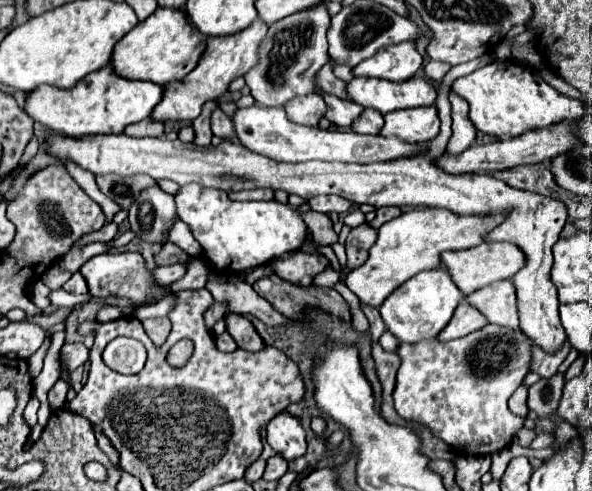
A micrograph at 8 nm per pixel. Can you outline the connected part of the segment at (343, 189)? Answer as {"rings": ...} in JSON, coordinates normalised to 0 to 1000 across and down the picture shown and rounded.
{"rings":[[[887,61],[883,69],[850,81],[840,98],[836,98],[836,118],[833,110],[819,110],[799,122],[799,126],[780,128],[779,134],[764,136],[748,159],[745,177],[740,185],[736,216],[740,222],[742,242],[745,248],[742,273],[726,287],[726,310],[718,318],[698,318],[698,322],[677,322],[677,326],[664,326],[664,330],[640,330],[640,334],[576,334],[576,330],[508,330],[508,334],[481,334],[481,330],[465,330],[451,318],[438,318],[431,310],[417,310],[417,301],[410,301],[400,289],[373,289],[370,297],[350,297],[350,301],[336,301],[333,293],[316,293],[306,285],[282,285],[282,281],[225,281],[215,273],[157,273],[157,277],[144,277],[144,281],[110,281],[110,277],[96,277],[96,273],[79,273],[69,293],[76,297],[76,310],[96,326],[120,326],[130,338],[137,338],[140,346],[164,354],[201,354],[201,358],[228,358],[228,354],[248,354],[262,367],[292,367],[302,379],[333,371],[340,379],[350,383],[370,383],[380,391],[394,391],[394,387],[421,387],[421,383],[458,383],[458,387],[481,387],[485,395],[502,395],[512,407],[542,399],[542,395],[573,395],[579,403],[590,403],[600,415],[630,415],[630,420],[728,420],[728,424],[752,424],[762,428],[775,440],[829,440],[829,436],[846,436],[856,432],[853,448],[836,460],[823,481],[819,493],[863,493],[870,501],[877,501],[887,517],[887,542],[863,566],[863,574],[870,578],[873,591],[873,631],[877,631],[877,652],[880,652],[880,672],[900,692],[900,701],[910,701],[917,713],[924,717],[938,717],[958,688],[951,664],[948,664],[948,648],[944,648],[944,607],[938,595],[938,578],[931,578],[931,538],[934,538],[934,497],[944,489],[944,473],[951,468],[961,436],[958,436],[958,420],[948,407],[927,403],[927,399],[914,399],[904,391],[887,391],[887,387],[873,387],[856,379],[853,371],[826,358],[826,354],[782,354],[782,358],[762,358],[748,346],[738,342],[735,326],[742,322],[755,299],[757,287],[764,275],[764,238],[762,214],[757,202],[762,171],[775,157],[782,157],[799,149],[806,138],[819,134],[823,126],[829,130],[833,122],[860,122],[863,118],[863,102],[870,94],[890,90],[897,86],[900,69],[894,61]]]}

